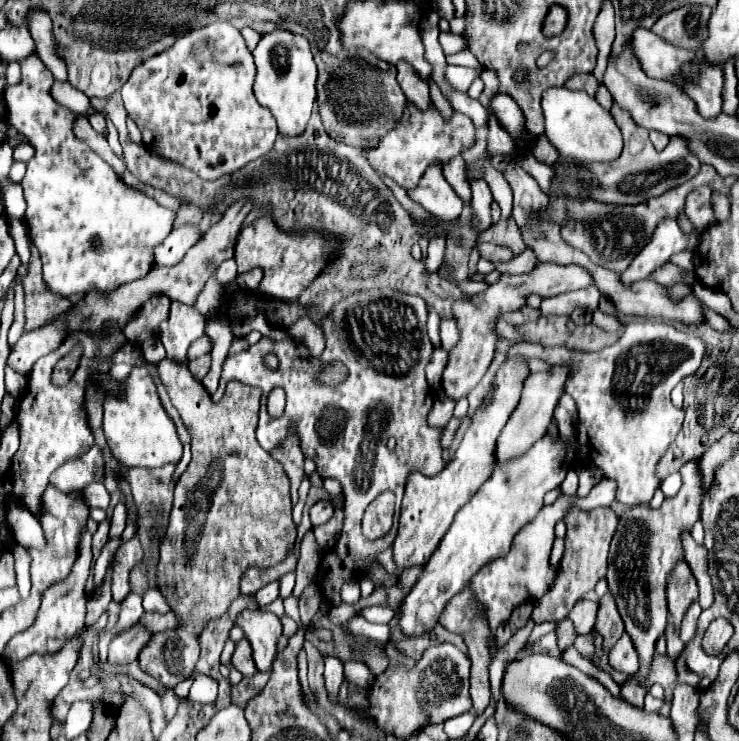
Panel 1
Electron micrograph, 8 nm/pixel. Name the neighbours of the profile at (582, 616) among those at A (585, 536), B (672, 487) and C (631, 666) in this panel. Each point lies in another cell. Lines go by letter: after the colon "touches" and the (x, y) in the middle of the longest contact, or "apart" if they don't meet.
A: touches (573, 607)
B: apart
C: apart

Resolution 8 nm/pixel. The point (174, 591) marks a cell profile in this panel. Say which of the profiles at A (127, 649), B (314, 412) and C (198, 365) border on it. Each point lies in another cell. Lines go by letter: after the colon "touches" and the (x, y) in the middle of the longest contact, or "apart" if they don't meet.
A: touches (146, 644)
B: touches (258, 412)
C: touches (191, 373)

